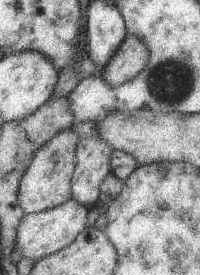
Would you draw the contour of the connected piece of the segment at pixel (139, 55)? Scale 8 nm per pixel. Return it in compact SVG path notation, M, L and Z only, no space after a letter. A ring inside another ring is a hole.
M128 33L118 50L103 66L100 78L111 87L123 85L146 68L148 59L149 50L146 43Z

